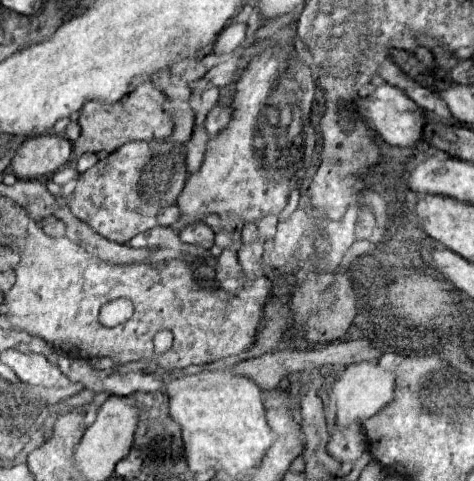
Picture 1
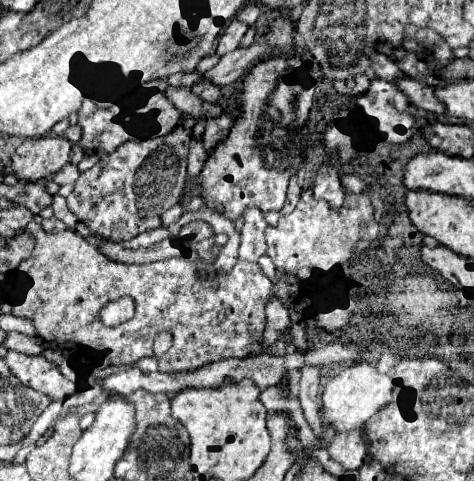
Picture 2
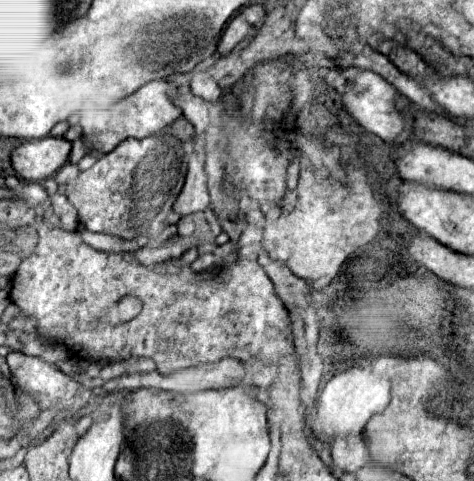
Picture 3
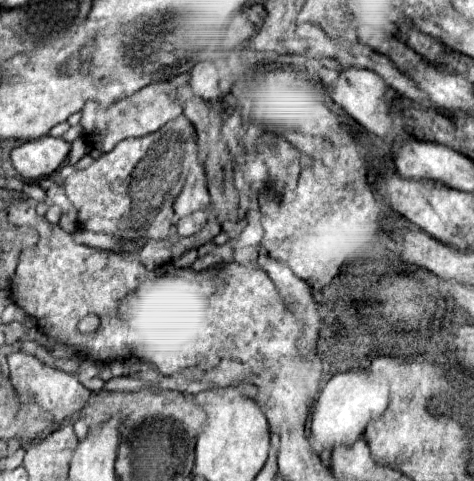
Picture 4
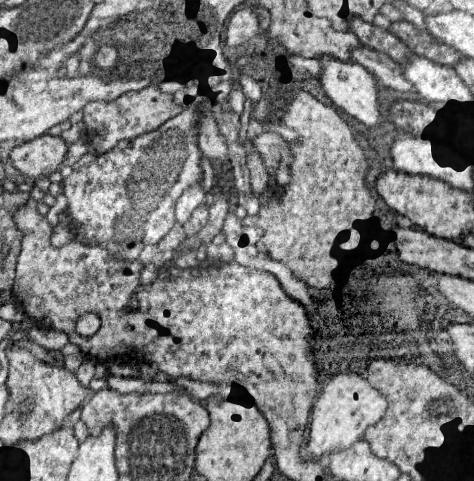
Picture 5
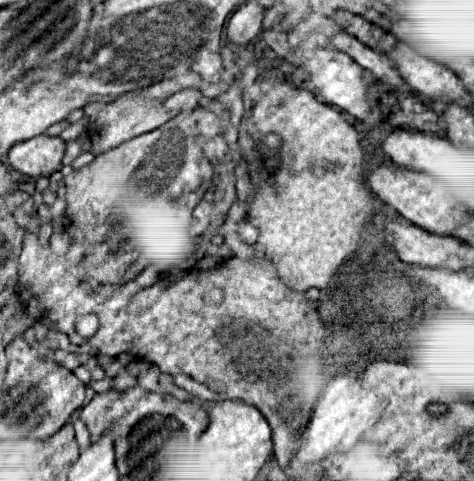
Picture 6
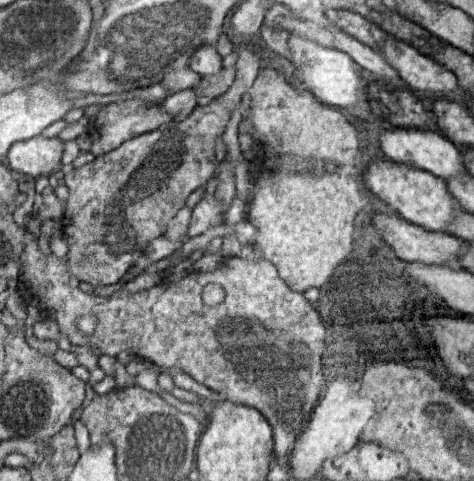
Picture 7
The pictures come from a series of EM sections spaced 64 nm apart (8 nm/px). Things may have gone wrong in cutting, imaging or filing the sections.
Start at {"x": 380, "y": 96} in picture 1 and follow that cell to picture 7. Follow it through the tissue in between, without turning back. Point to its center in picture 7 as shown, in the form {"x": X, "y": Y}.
{"x": 328, "y": 73}

